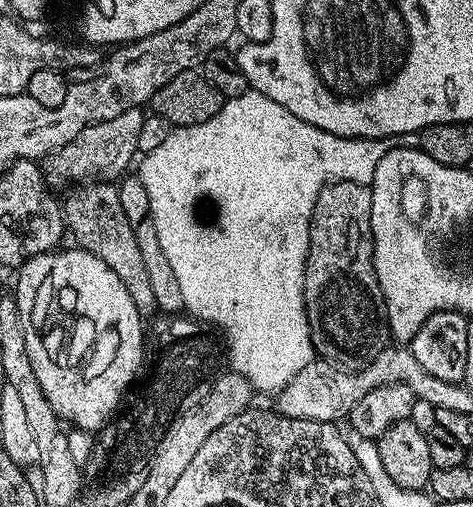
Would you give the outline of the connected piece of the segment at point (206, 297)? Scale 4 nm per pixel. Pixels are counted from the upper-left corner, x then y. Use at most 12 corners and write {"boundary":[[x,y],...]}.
{"boundary":[[247,91],[141,158],[185,312],[259,394],[310,361],[316,199],[366,161]]}

